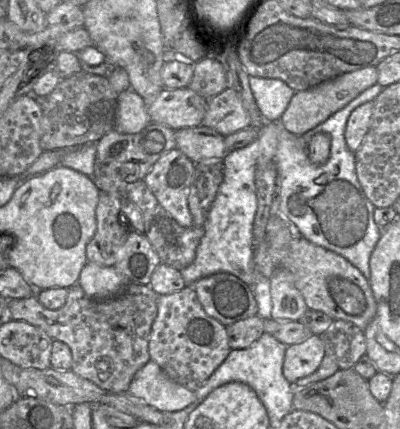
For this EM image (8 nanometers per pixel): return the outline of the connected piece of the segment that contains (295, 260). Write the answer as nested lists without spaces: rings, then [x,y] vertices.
[[[303,236],[293,237],[283,248],[271,248],[265,239],[253,250],[256,270],[266,278],[270,278],[274,270],[280,266],[287,268],[294,276],[294,285],[301,292],[309,309],[321,311],[334,320],[349,321],[364,330],[376,313],[376,302],[369,281],[348,260],[341,255],[315,245]]]

